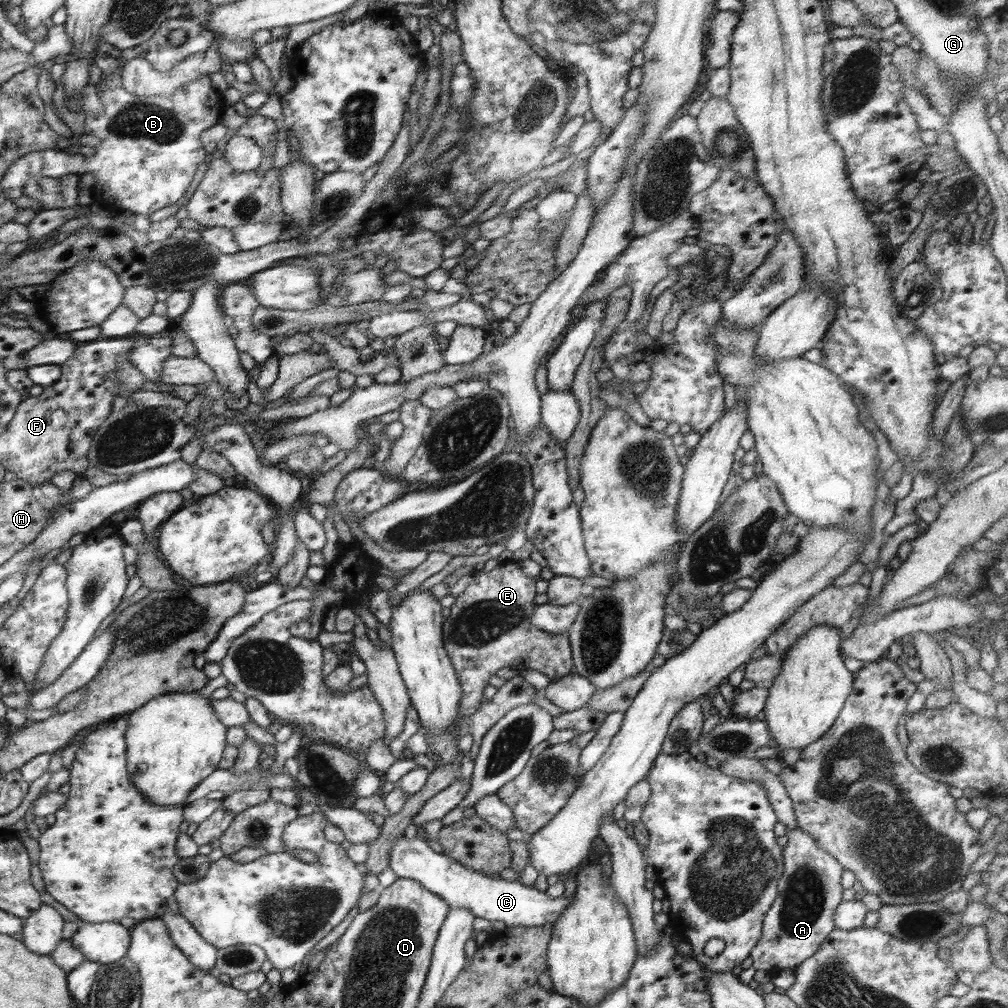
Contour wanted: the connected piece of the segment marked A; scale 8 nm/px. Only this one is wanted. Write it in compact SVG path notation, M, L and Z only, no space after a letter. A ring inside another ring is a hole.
M800 828L788 829L786 836L789 838L787 845L783 847L784 872L778 880L778 895L772 904L770 911L763 921L762 937L754 946L750 954L753 959L753 967L756 970L766 970L770 976L776 976L787 968L795 969L801 962L811 958L825 942L825 939L834 930L834 912L843 902L843 888L841 876L845 870L840 863L822 850L810 834Z

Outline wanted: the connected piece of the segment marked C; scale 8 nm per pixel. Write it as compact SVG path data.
M397 838L389 850L389 867L397 877L420 882L434 894L438 894L452 908L470 909L474 917L480 917L502 928L515 926L542 926L554 924L568 904L574 903L572 896L550 897L535 887L523 886L518 880L508 882L501 878L490 878L469 870L444 853L436 853L428 846L426 838Z

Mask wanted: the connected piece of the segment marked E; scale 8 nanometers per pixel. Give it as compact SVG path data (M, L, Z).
M519 562L514 566L512 564L498 566L490 572L476 570L473 579L452 604L451 613L443 624L443 641L461 683L463 695L459 704L460 714L465 714L470 707L482 704L480 701L485 700L482 693L490 677L503 668L515 669L519 674L529 669L536 670L552 680L563 678L572 672L573 656L567 632L549 633L532 624L531 614L537 607L534 602L537 595L535 582L534 578L524 574Z

